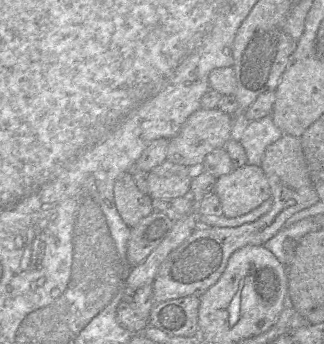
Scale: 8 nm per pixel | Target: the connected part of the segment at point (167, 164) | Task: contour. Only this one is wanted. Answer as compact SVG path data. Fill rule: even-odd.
M165 160L148 172L148 195L152 199L188 196L193 169Z

